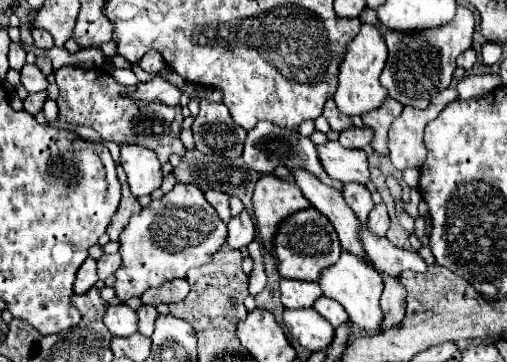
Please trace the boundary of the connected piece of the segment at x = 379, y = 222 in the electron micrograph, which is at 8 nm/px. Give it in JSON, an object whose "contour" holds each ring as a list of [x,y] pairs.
{"contour":[[[376,204],[370,212],[368,218],[368,228],[372,228],[378,236],[384,236],[386,230],[390,228],[390,218],[388,218],[388,210],[384,204]]]}

